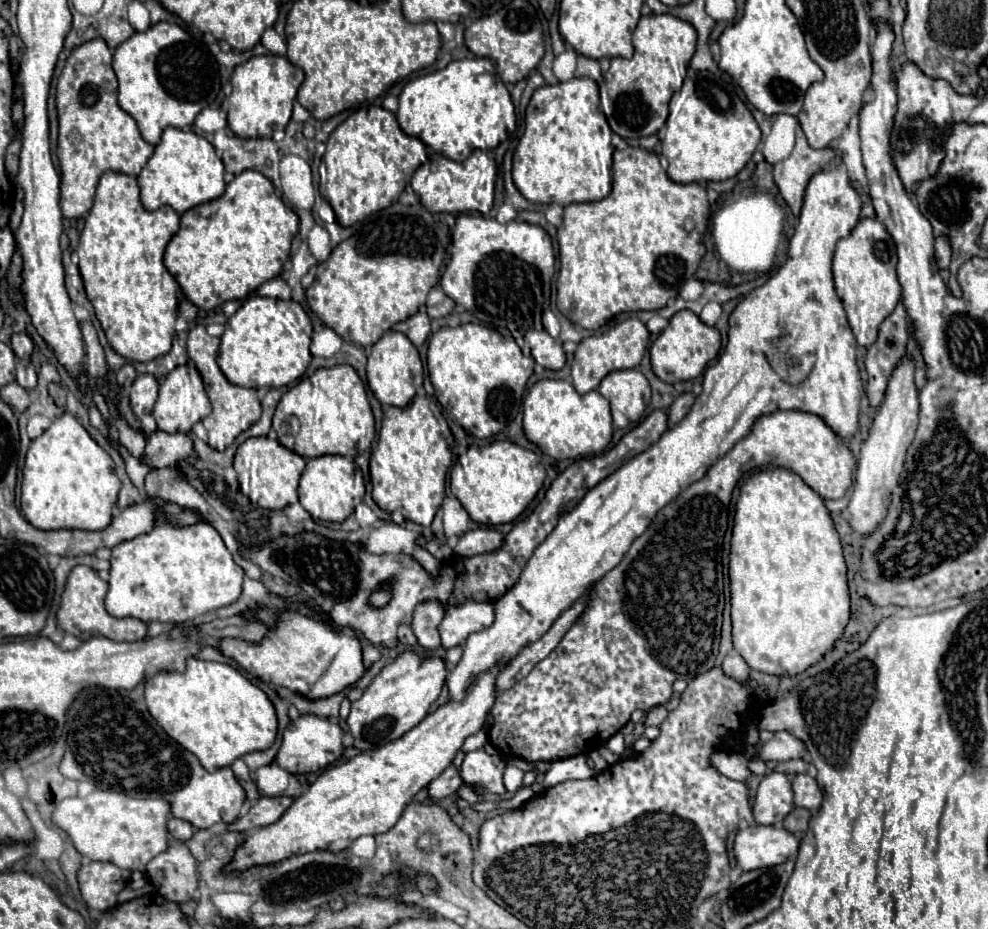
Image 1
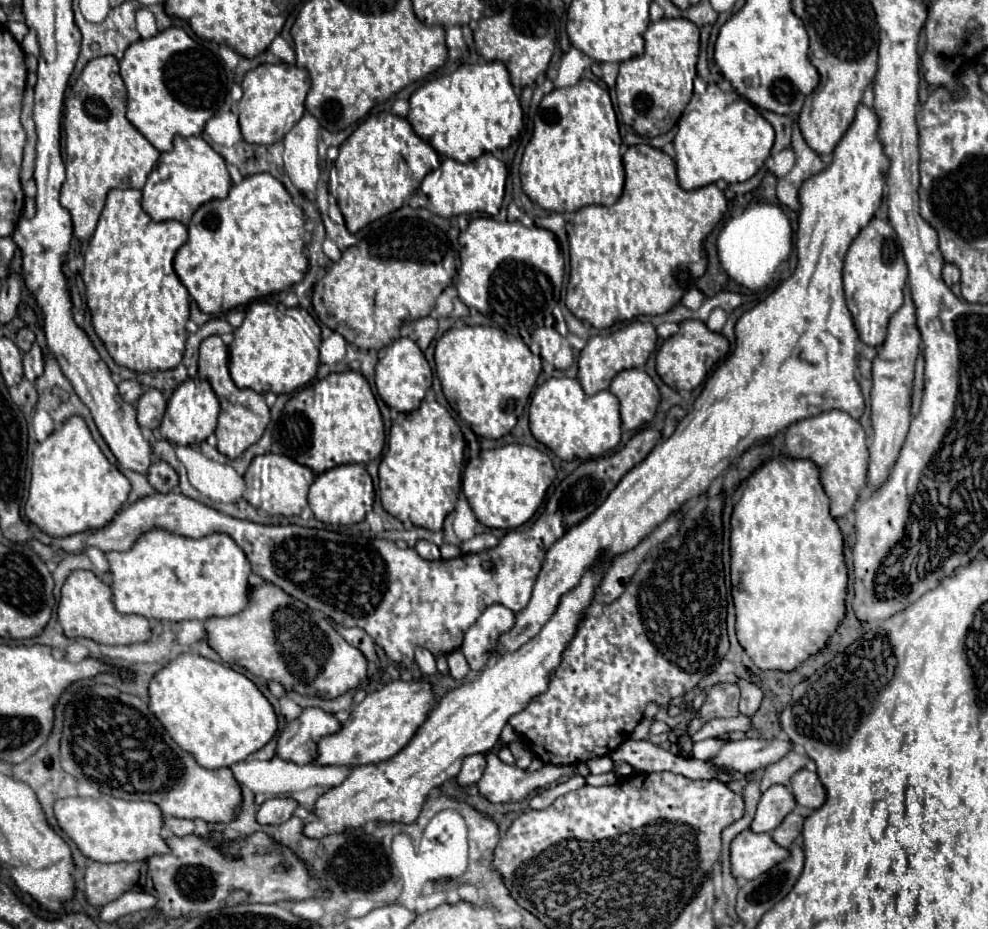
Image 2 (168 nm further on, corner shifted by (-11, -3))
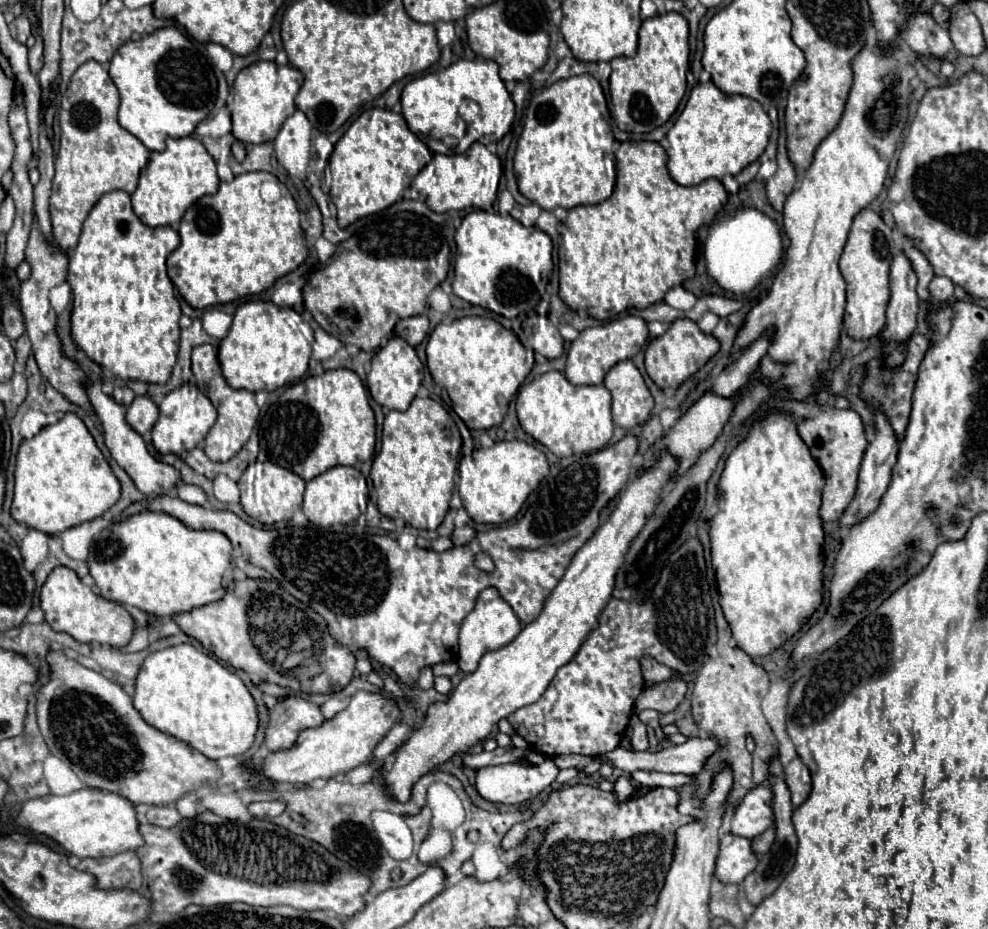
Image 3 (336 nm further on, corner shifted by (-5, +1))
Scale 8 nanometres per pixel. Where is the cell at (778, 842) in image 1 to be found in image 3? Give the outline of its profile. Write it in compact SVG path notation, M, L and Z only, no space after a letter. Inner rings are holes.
M725 835L719 841L715 879L721 883L741 883L757 865L751 841L737 835Z

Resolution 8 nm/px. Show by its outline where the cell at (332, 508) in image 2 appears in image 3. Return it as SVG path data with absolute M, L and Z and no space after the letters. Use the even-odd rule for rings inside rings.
M337 465L337 467L331 467L329 471L317 475L315 479L307 481L307 489L303 495L303 513L317 527L331 527L335 523L355 521L366 511L367 502L366 478L355 467Z

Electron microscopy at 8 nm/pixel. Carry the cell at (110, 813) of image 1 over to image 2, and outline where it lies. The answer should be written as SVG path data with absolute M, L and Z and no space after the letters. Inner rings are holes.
M107 795L99 797L67 797L55 803L55 817L59 827L73 839L77 849L99 863L115 861L147 861L153 855L169 853L161 837L163 813L151 801L123 801Z

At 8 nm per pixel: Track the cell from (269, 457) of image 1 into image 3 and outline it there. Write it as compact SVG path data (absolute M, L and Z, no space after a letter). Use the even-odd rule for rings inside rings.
M265 461L265 463L253 463L245 469L245 473L239 479L239 489L243 511L263 525L275 525L281 521L289 521L293 513L301 509L305 481L293 471L283 469L271 461Z

